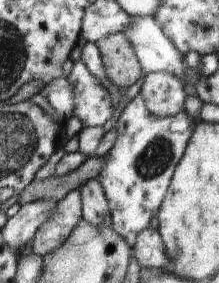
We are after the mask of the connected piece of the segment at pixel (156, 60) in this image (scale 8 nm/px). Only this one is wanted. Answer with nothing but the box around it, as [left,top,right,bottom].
[124,17,197,95]

